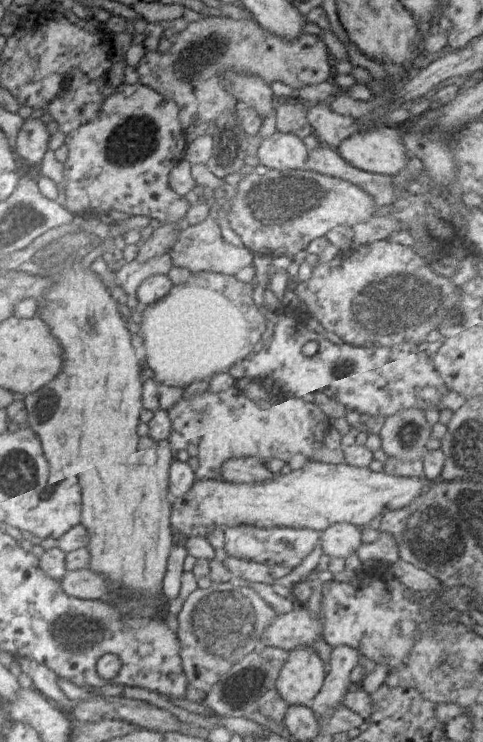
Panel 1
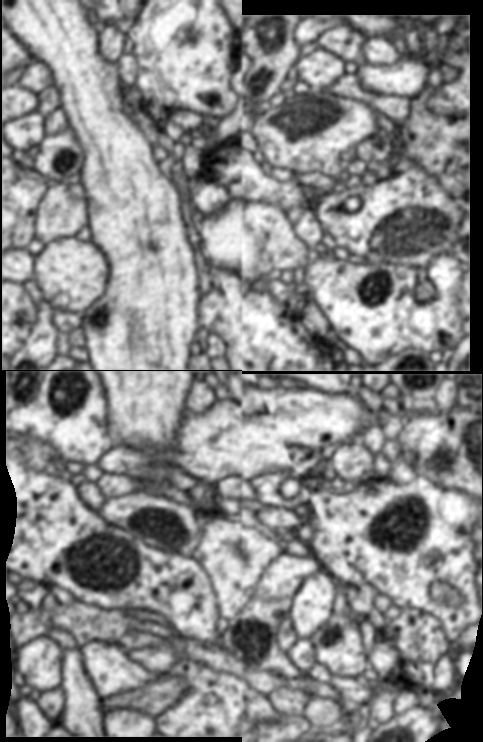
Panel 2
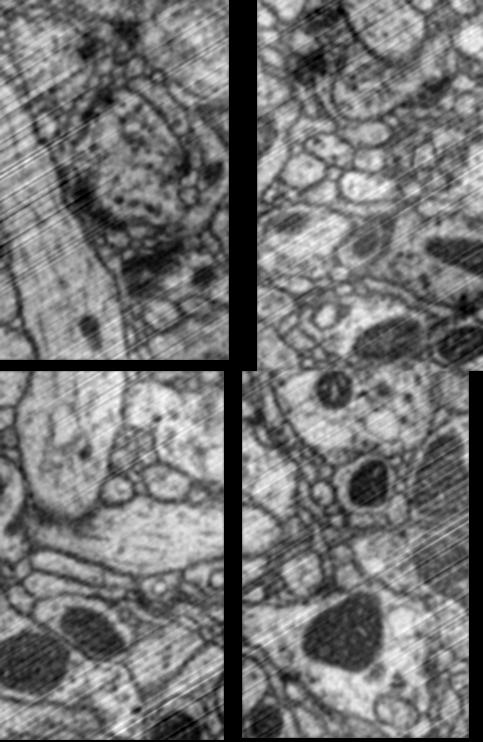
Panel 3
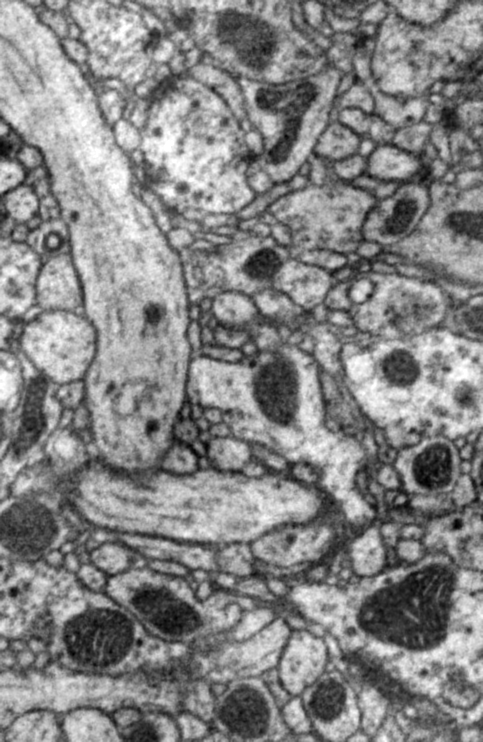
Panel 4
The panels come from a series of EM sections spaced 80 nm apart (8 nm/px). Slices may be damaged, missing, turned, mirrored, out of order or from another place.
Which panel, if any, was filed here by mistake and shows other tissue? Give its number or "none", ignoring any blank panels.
none

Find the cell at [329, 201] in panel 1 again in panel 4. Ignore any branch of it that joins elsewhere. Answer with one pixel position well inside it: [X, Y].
[326, 218]

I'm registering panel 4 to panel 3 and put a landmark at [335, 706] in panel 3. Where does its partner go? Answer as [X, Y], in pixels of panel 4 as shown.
[397, 685]

